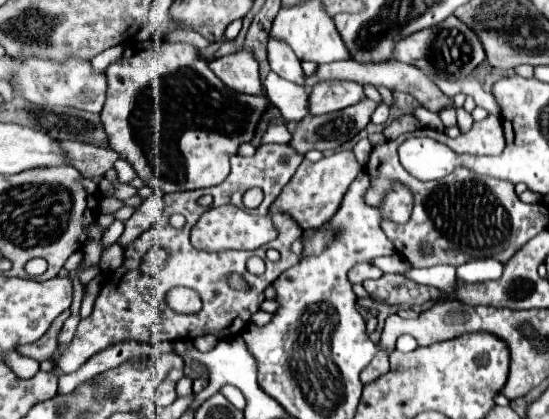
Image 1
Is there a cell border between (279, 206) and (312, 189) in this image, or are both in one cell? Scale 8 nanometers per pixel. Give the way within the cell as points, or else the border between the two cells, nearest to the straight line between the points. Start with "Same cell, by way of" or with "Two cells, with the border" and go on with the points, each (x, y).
Same cell, by way of (298, 202)

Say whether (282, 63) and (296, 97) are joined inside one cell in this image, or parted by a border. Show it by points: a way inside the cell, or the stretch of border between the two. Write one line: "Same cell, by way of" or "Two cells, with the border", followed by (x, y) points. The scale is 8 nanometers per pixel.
Two cells, with the border (271, 69), (274, 72), (277, 72), (283, 79), (289, 80), (290, 82), (295, 82), (300, 86), (306, 87)

